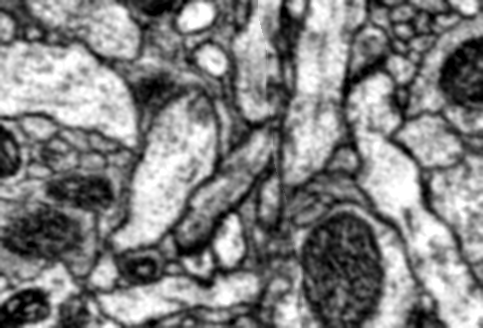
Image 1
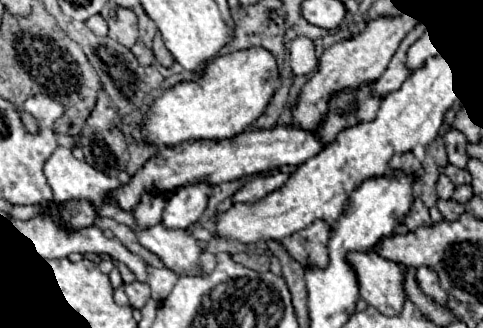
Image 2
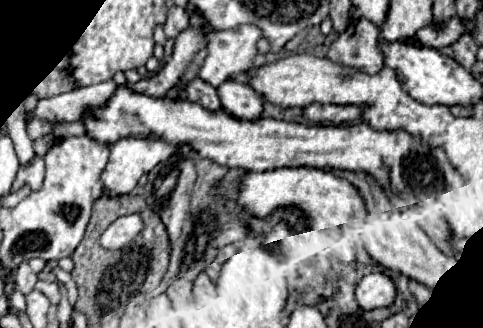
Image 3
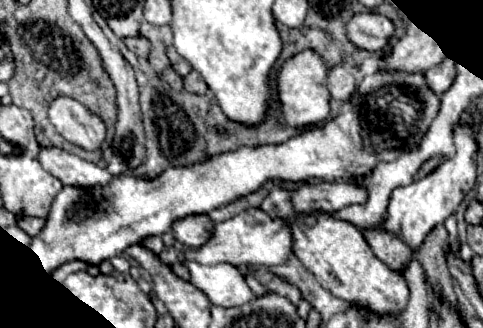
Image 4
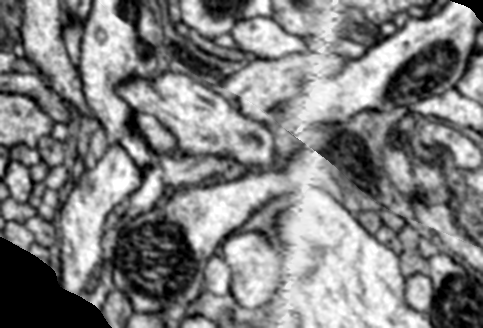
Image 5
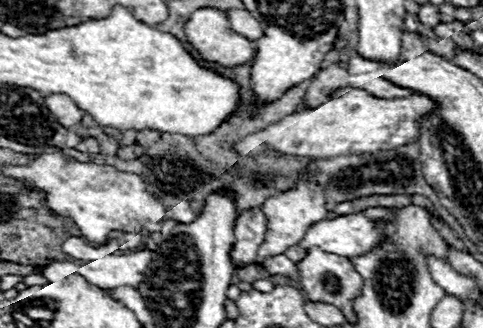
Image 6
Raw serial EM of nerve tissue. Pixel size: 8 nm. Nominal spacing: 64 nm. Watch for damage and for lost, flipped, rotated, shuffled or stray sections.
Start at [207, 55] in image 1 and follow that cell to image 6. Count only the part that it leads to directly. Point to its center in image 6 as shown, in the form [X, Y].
[242, 21]

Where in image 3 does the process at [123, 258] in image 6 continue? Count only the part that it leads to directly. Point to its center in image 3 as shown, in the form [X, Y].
[131, 158]

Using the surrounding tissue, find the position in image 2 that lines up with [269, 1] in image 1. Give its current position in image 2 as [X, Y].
[360, 74]

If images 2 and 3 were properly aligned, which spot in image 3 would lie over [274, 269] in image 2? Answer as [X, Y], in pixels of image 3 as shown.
[324, 29]

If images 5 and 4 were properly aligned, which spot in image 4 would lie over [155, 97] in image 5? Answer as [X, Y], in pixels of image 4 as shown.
[366, 273]

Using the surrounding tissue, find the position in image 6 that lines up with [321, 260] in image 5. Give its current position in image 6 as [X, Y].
[154, 77]

